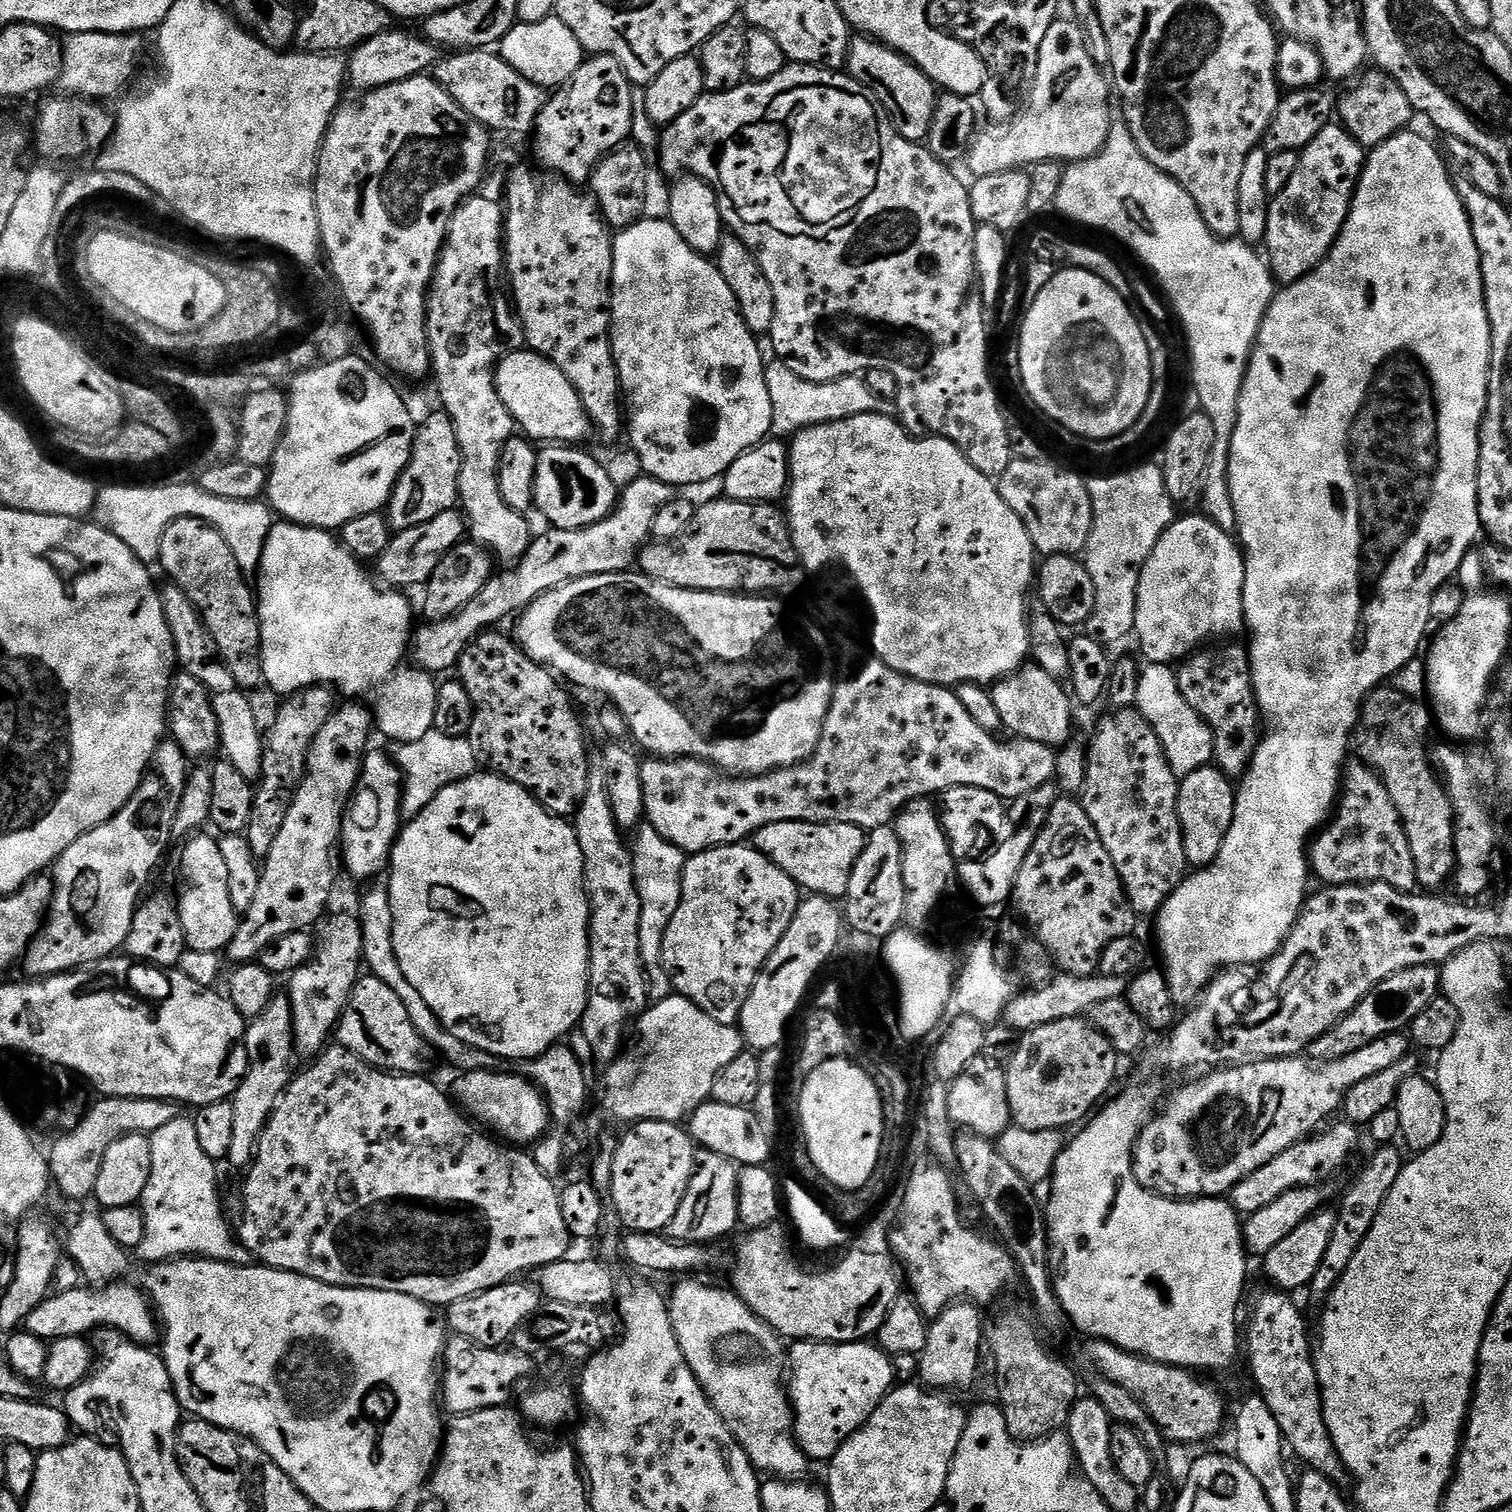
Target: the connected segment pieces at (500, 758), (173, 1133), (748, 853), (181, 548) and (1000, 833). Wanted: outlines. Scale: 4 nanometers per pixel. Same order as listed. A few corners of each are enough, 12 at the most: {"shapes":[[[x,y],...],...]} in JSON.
{"shapes":[[[511,635],[458,679],[477,765],[575,817],[590,773],[569,689]],[[195,1121],[149,1135],[140,1199],[147,1265],[197,1258],[251,1268],[232,1239],[217,1163]],[[747,843],[684,861],[662,963],[735,1025],[802,889]],[[178,518],[159,567],[241,690],[264,684],[254,588],[226,538]],[[978,786],[943,793],[952,859],[996,851],[1010,834],[1003,796]]]}

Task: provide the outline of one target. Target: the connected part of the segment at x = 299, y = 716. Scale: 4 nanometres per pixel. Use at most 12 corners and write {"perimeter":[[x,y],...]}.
{"perimeter":[[303,688],[267,725],[246,835],[257,858],[308,770],[308,751],[338,707]]}

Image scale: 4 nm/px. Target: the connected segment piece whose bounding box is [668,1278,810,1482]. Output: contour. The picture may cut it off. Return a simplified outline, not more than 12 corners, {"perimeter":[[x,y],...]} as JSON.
{"perimeter":[[735,1291],[670,1292],[678,1346],[757,1473],[796,1482],[786,1344]]}

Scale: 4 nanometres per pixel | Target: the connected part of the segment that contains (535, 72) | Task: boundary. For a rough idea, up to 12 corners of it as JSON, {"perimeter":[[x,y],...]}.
{"perimeter":[[555,15],[517,22],[498,52],[545,90],[565,84],[586,59]]}

